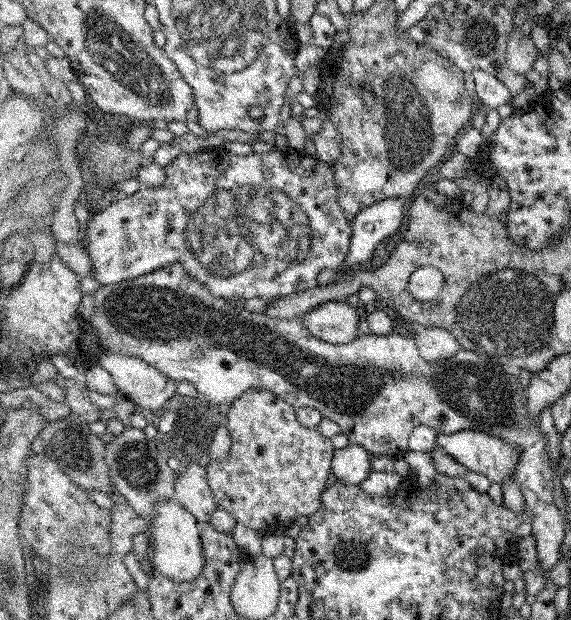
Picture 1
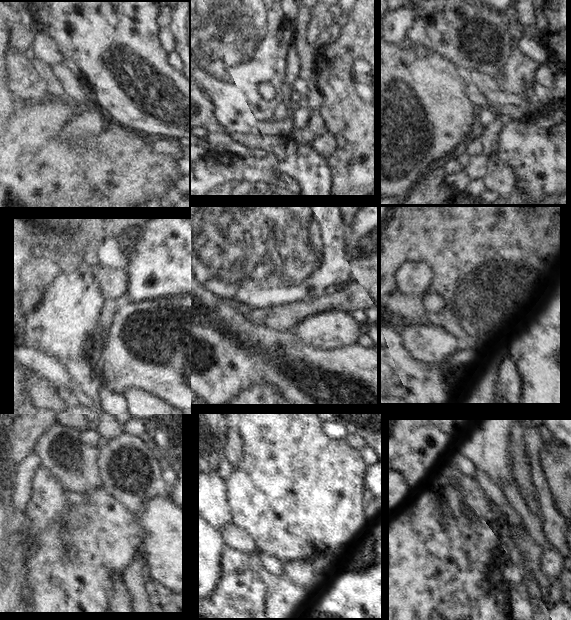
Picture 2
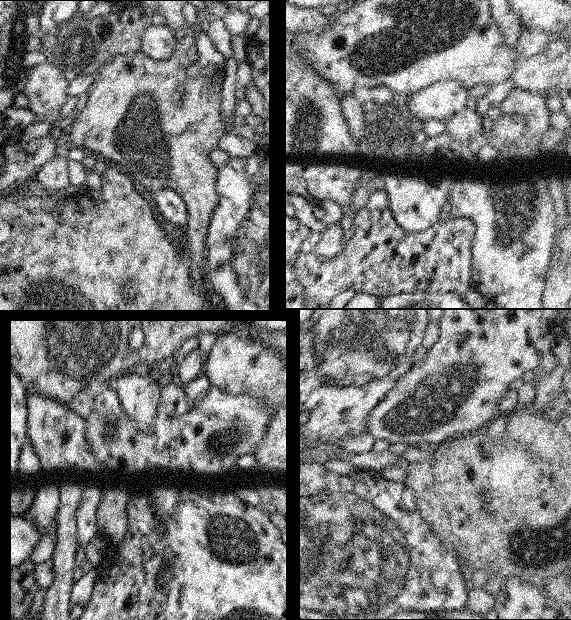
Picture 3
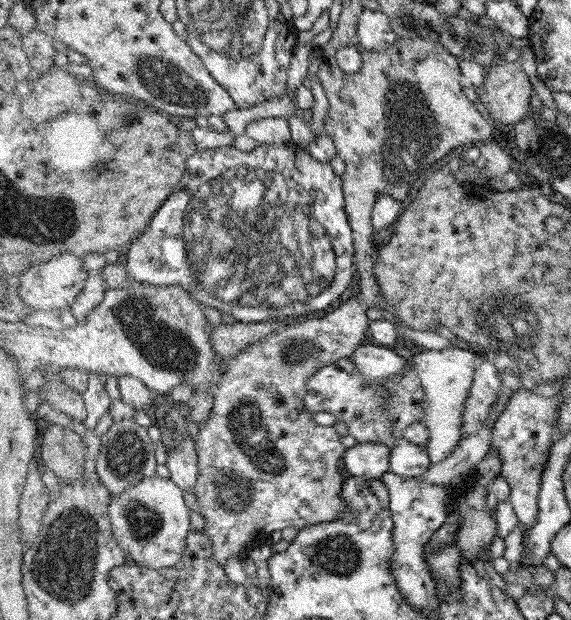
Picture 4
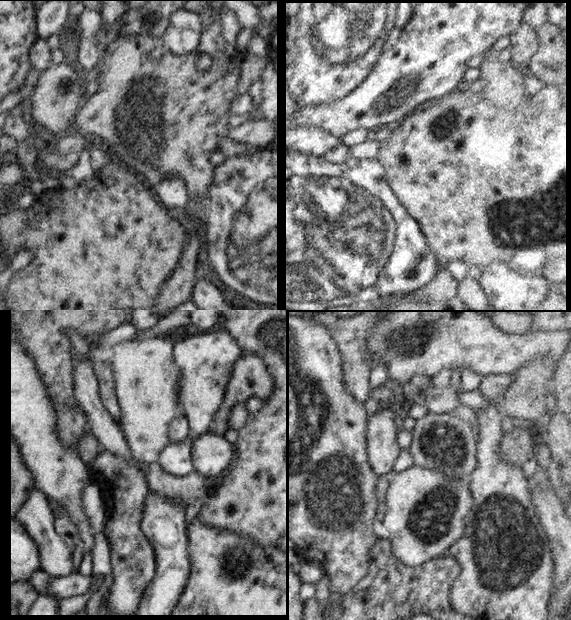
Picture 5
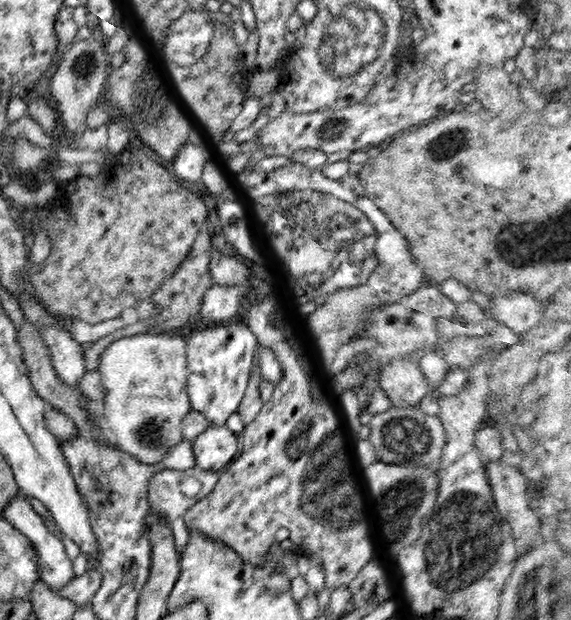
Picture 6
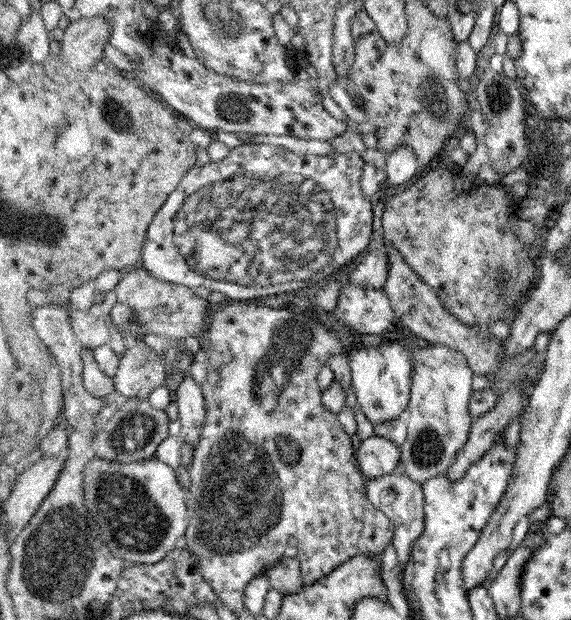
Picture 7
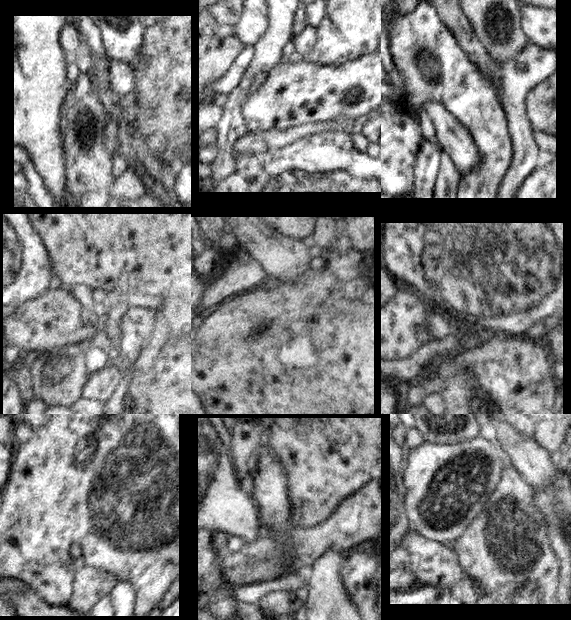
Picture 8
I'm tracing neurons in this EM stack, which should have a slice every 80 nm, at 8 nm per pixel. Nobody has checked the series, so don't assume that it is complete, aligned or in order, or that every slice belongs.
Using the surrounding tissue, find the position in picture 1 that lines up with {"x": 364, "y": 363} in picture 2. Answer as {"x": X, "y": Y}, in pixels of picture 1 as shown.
{"x": 361, "y": 356}

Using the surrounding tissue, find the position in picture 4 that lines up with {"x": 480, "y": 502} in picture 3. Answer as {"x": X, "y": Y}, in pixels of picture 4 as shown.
{"x": 105, "y": 172}

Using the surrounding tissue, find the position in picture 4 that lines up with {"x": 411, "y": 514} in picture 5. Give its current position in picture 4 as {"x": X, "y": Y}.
{"x": 161, "y": 515}

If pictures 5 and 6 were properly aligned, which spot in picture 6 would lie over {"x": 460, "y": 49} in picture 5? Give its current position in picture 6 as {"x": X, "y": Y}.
{"x": 466, "y": 76}

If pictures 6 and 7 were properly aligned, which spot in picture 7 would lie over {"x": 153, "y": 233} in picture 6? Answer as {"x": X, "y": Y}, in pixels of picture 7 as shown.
{"x": 431, "y": 236}

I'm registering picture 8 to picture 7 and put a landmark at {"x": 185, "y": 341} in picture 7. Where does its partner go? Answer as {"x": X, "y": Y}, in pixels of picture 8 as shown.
{"x": 15, "y": 360}

